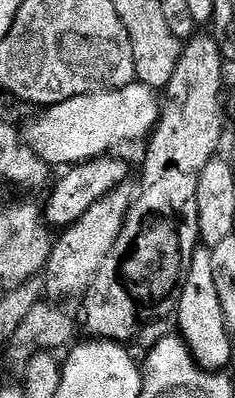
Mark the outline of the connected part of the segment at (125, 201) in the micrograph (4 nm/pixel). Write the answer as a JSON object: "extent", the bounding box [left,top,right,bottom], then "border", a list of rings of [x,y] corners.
{"extent":[44,182,136,296],"border":[[[129,182],[122,183],[112,189],[112,193],[100,197],[100,201],[96,201],[96,205],[92,205],[92,209],[88,209],[88,213],[80,217],[80,221],[65,228],[55,238],[44,270],[47,296],[81,296],[90,288],[90,282],[96,277],[96,273],[100,273],[100,265],[104,265],[108,253],[112,253],[112,245],[116,245],[116,237],[120,237],[120,229],[124,229],[124,221],[136,194],[135,188],[130,186]]]}

